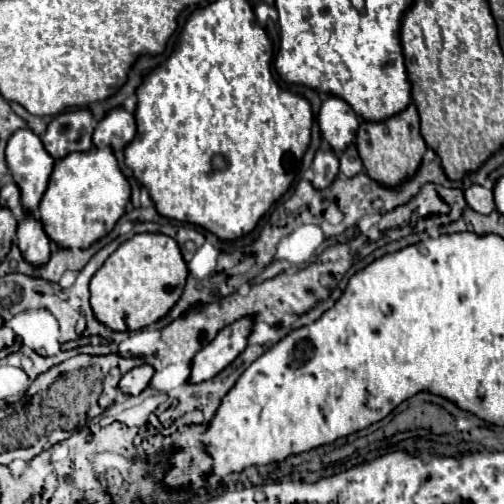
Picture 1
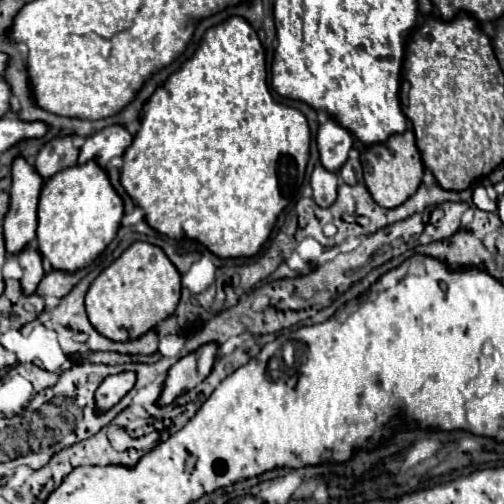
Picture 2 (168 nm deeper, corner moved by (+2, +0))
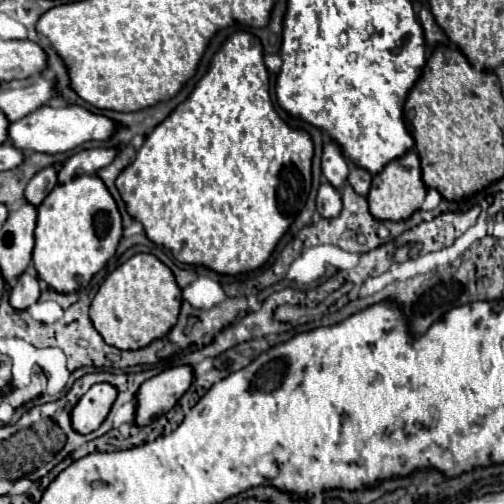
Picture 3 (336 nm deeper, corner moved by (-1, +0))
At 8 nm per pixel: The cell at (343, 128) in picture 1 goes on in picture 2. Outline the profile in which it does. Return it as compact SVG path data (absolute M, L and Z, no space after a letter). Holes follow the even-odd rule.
M329 119L319 125L317 147L321 153L323 167L337 173L353 147L353 135L349 129L339 125L335 119Z

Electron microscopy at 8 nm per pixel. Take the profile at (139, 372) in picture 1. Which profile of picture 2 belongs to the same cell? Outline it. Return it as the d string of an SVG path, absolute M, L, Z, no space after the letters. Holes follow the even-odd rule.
M123 371L123 373L117 373L117 375L111 375L107 377L97 393L95 393L95 403L97 403L97 411L107 411L111 409L115 403L119 403L133 387L135 387L135 381L137 377L133 375L133 371Z

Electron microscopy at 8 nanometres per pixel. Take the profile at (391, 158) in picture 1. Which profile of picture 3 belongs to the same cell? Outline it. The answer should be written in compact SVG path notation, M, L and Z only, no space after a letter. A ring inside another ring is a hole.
M414 151L402 155L400 159L388 163L382 173L372 177L372 189L368 193L368 205L374 219L380 221L406 221L412 217L414 211L418 211L424 203L426 187L422 183L420 173L420 159Z

